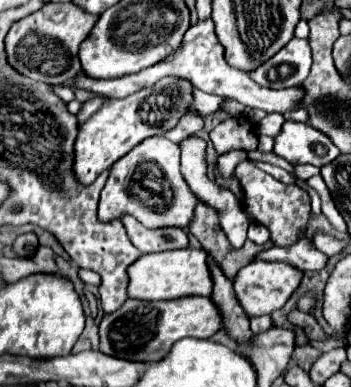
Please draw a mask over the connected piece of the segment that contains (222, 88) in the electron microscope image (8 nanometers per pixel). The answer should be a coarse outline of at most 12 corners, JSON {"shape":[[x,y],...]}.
{"shape":[[199,20],[159,64],[121,78],[77,78],[125,98],[165,76],[265,112],[303,108],[299,86],[273,90],[223,60],[213,20]]}

